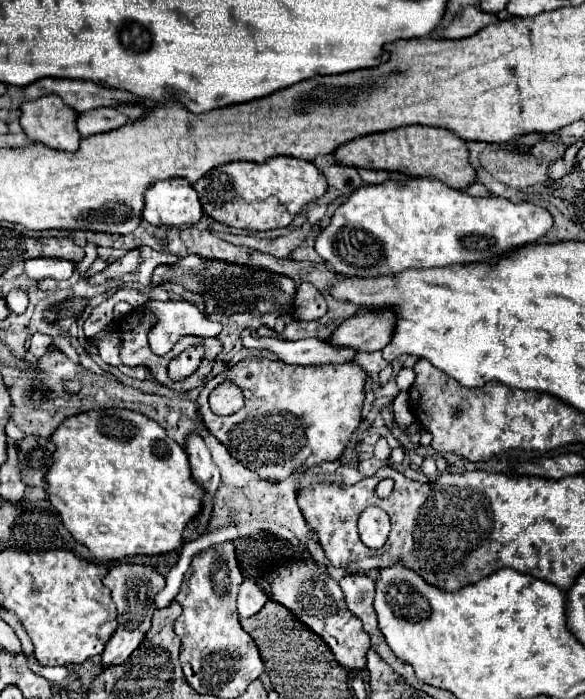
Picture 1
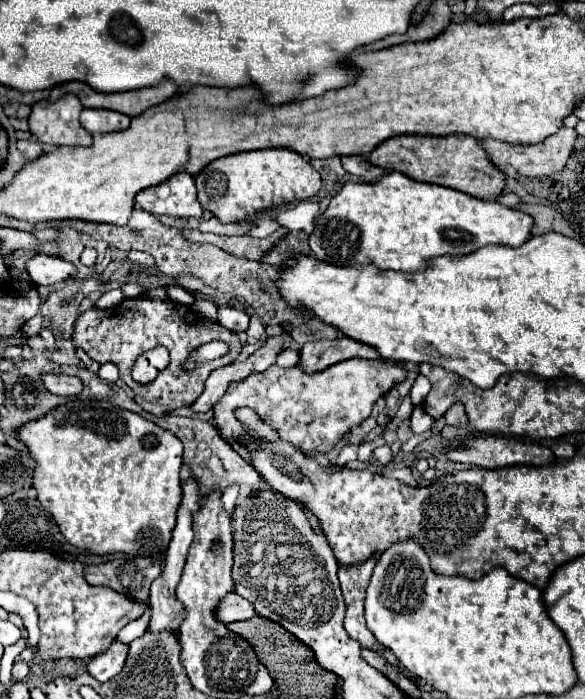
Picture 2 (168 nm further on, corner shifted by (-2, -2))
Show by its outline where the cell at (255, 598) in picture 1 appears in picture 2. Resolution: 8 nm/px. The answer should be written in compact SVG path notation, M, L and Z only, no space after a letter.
M230 592L230 594L218 604L216 616L218 616L224 624L238 622L238 620L250 620L250 618L254 616L254 606L252 606L246 598L242 598L242 596Z

